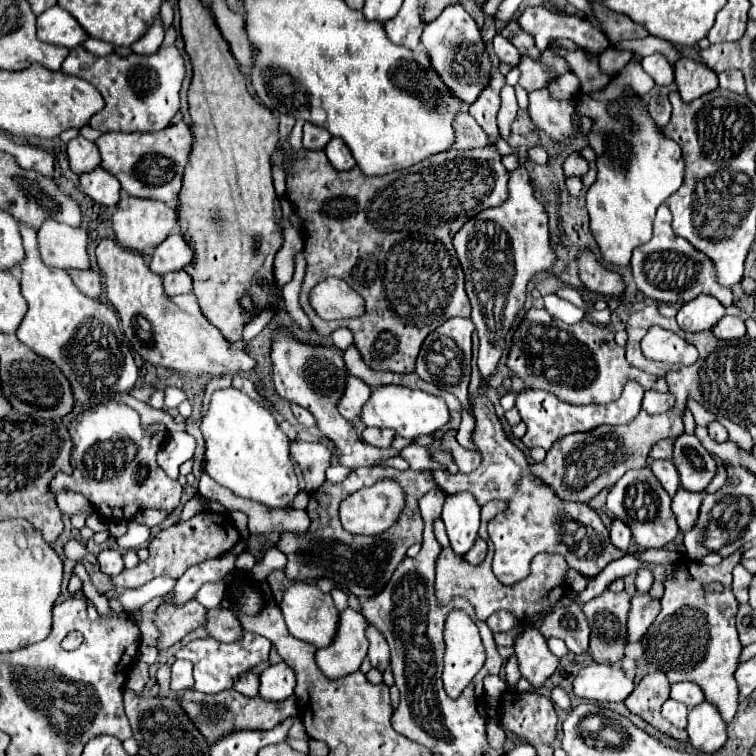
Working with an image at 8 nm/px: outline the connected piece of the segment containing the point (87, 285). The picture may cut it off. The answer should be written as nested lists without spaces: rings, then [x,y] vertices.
[[[67,270],[75,286],[89,298],[99,298],[103,294],[103,284],[97,272],[93,270]]]

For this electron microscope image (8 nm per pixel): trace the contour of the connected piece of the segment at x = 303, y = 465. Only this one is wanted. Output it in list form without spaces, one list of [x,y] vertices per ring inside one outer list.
[[[291,442],[289,456],[299,466],[305,481],[305,491],[314,492],[325,481],[325,470],[331,464],[331,452],[317,442]]]

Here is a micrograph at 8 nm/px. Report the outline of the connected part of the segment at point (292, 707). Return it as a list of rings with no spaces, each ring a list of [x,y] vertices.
[[[185,690],[179,698],[183,710],[189,714],[189,718],[195,722],[195,726],[201,730],[201,734],[207,738],[209,744],[213,744],[223,734],[229,734],[233,730],[241,728],[253,728],[253,730],[271,730],[273,726],[281,724],[291,716],[291,712],[297,712],[297,698],[289,696],[281,702],[267,702],[261,696],[257,698],[245,698],[237,690],[221,690],[219,694],[203,694],[197,690]]]

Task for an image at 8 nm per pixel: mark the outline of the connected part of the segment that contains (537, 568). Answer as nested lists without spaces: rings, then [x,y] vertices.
[[[493,500],[489,504],[483,506],[481,510],[481,528],[479,528],[479,536],[488,543],[488,552],[485,560],[479,564],[479,566],[471,566],[471,564],[465,564],[463,558],[455,558],[455,554],[449,550],[443,550],[439,554],[439,560],[437,560],[437,580],[435,580],[435,588],[437,588],[437,598],[439,602],[449,602],[451,598],[455,596],[463,596],[467,598],[473,606],[475,606],[475,612],[477,612],[477,618],[479,620],[487,620],[491,614],[499,612],[499,610],[507,610],[511,614],[515,614],[517,620],[527,620],[527,618],[533,618],[545,610],[551,610],[559,598],[551,596],[551,592],[559,586],[565,584],[565,576],[567,576],[567,562],[565,558],[561,558],[559,554],[537,554],[533,560],[531,560],[531,572],[527,578],[511,584],[511,586],[503,586],[499,584],[499,580],[495,578],[495,574],[491,572],[491,560],[494,555],[494,545],[489,539],[487,525],[489,520],[497,514],[497,512],[503,512],[507,508],[507,504],[503,500]]]

